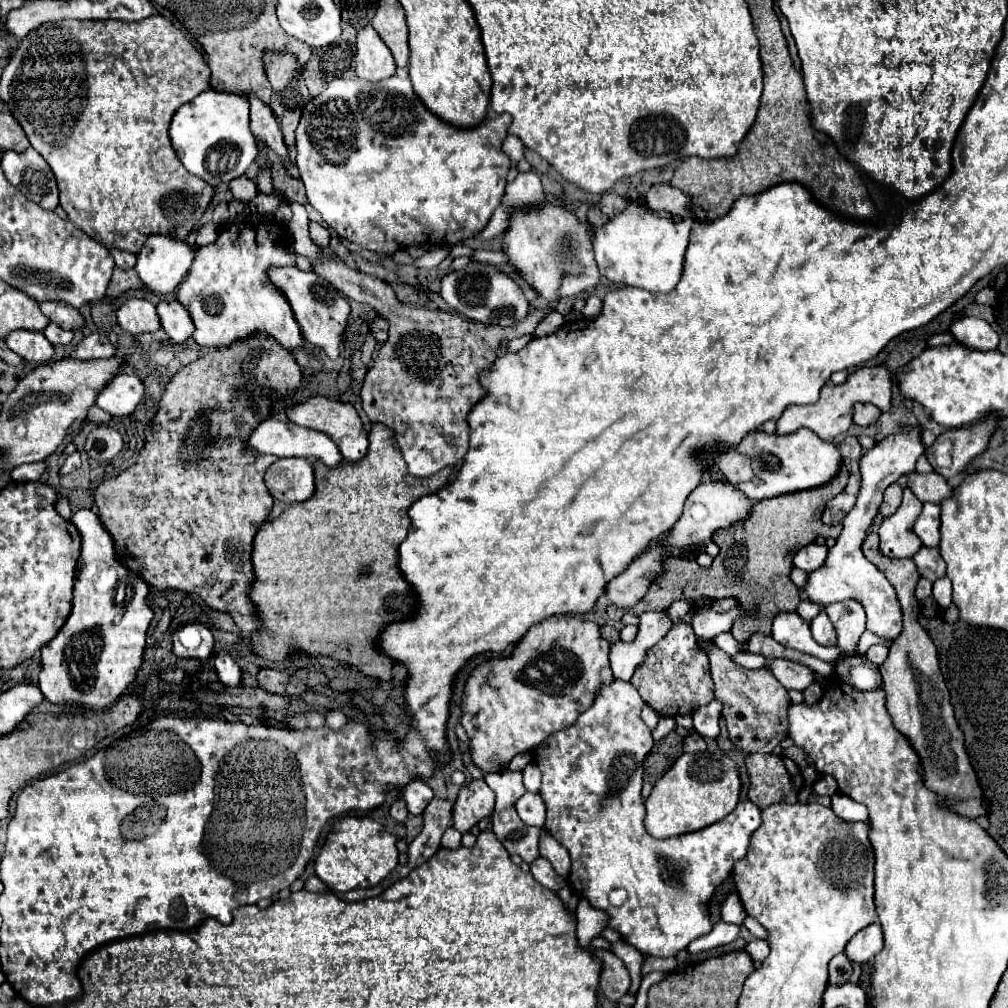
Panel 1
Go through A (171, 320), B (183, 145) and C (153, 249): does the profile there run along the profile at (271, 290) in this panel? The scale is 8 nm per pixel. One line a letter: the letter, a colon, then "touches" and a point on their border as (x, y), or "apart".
A: touches (188, 315)
B: apart
C: touches (188, 270)

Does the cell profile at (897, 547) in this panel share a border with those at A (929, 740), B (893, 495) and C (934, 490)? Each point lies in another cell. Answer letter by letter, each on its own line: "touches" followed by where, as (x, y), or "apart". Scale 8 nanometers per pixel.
A: touches (887, 555)
B: touches (899, 505)
C: touches (914, 493)

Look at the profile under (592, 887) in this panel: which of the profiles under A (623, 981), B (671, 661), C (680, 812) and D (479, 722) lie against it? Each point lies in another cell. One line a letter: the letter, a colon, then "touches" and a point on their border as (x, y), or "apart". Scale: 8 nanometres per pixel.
A: apart
B: touches (638, 691)
C: touches (683, 833)
D: touches (578, 715)

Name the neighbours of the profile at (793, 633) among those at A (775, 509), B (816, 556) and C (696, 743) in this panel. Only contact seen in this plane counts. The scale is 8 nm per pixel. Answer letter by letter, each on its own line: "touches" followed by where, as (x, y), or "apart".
A: touches (776, 615)
B: apart
C: apart

